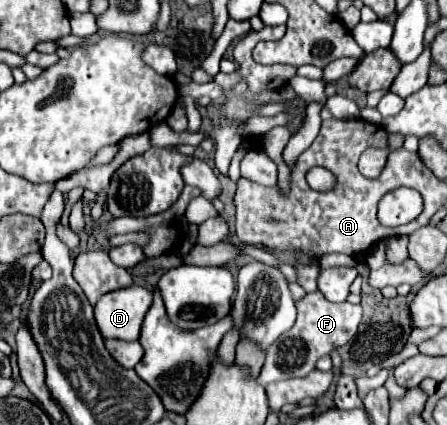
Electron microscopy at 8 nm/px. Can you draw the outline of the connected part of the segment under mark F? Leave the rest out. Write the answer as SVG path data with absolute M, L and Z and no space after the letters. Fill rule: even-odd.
M320 291L308 293L298 301L298 319L290 331L280 335L274 345L266 353L266 361L262 367L262 373L258 377L258 383L262 387L268 387L276 381L306 377L310 371L316 369L316 361L324 355L330 355L334 349L344 347L348 341L354 339L360 319L362 319L362 307L352 303L330 303L324 299Z

